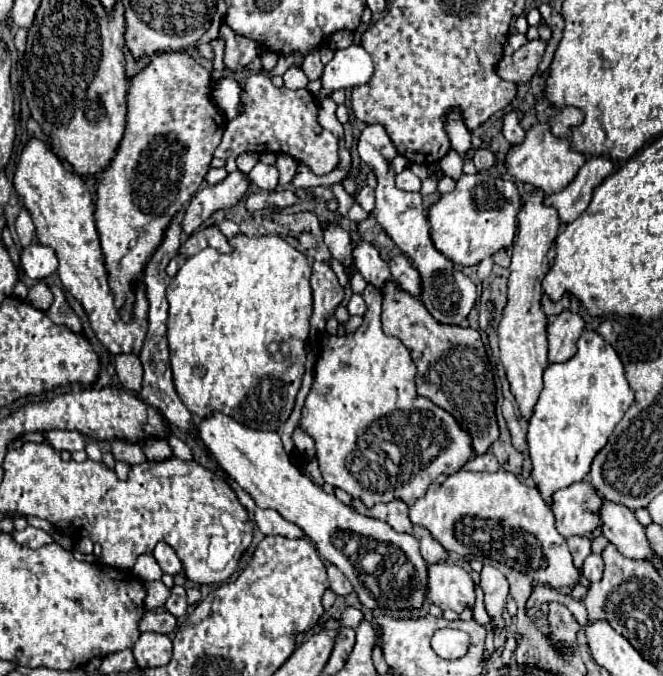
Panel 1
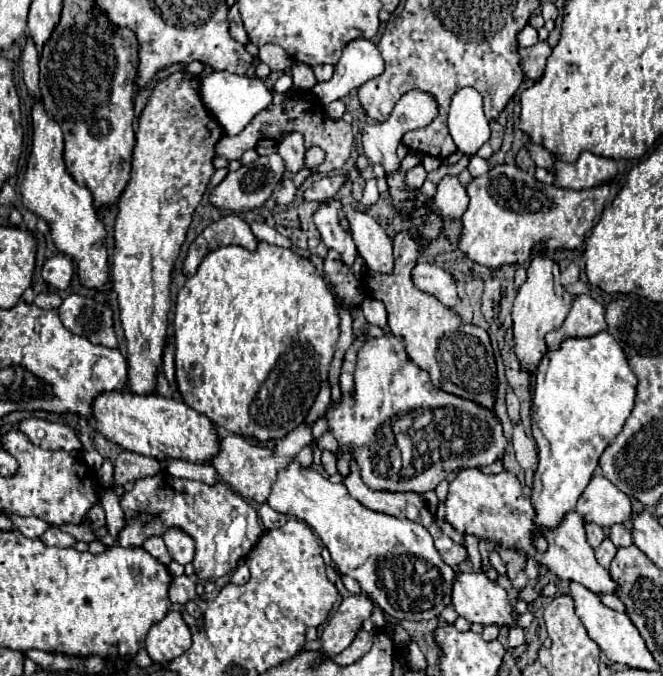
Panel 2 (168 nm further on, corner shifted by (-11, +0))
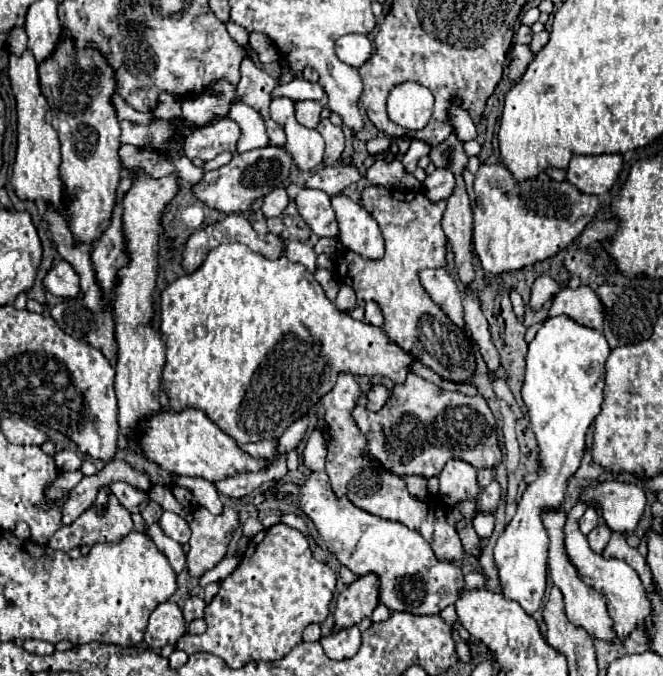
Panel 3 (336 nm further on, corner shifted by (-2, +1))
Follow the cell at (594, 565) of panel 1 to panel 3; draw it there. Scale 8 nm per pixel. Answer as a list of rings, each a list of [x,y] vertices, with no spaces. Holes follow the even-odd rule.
[[[599,524],[595,530],[591,530],[591,532],[587,534],[589,548],[591,548],[593,552],[597,552],[597,554],[601,554],[601,552],[605,550],[609,538],[611,538],[611,530],[607,528],[607,524]]]

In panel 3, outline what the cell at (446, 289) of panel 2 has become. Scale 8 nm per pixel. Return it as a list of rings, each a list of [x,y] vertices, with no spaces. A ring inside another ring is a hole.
[[[437,268],[437,270],[421,270],[419,272],[419,280],[423,284],[423,288],[427,290],[427,294],[431,296],[431,300],[435,304],[439,304],[439,308],[459,326],[465,328],[463,322],[463,306],[461,306],[461,298],[459,298],[459,290],[455,280],[449,276],[449,272],[445,268]]]

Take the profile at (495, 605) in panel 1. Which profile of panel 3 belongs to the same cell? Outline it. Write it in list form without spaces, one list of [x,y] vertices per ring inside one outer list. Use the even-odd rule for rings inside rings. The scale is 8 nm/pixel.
[[[479,514],[479,516],[475,516],[475,520],[473,520],[473,528],[475,528],[475,532],[479,534],[479,538],[489,538],[491,536],[491,532],[493,532],[493,514]]]

